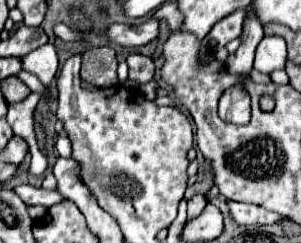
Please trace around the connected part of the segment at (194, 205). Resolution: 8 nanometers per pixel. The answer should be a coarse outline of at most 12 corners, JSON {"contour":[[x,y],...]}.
{"contour":[[205,195],[187,201],[187,217],[195,219],[207,205]]}

